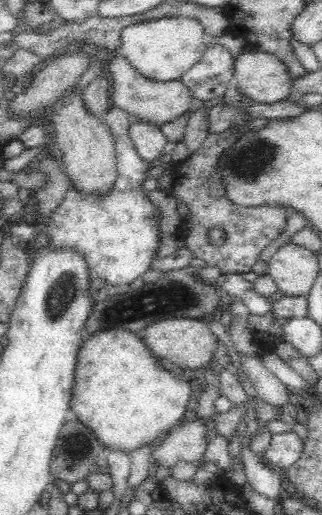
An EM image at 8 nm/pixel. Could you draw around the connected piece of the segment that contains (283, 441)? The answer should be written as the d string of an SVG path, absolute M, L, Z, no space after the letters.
M276 433L272 435L269 446L260 453L263 462L278 469L288 469L301 454L304 443L295 433Z

